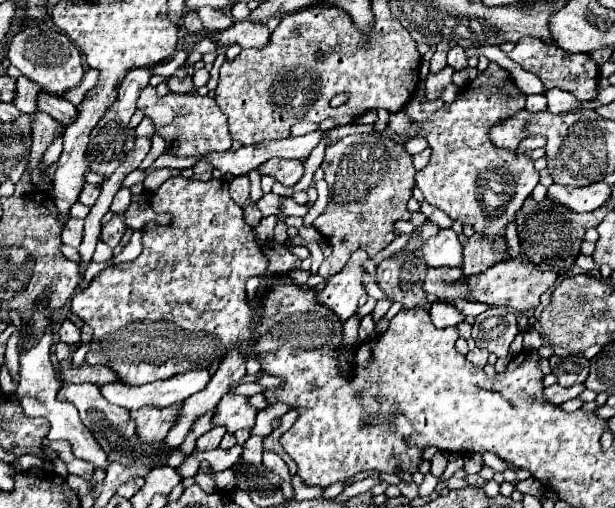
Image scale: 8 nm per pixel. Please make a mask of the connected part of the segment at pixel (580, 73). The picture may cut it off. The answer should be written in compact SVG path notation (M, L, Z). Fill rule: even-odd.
M522 37L522 41L516 43L516 47L508 53L508 57L522 65L524 71L530 71L538 75L544 83L544 89L560 87L570 93L574 93L580 101L590 101L596 97L596 83L598 83L598 67L590 59L588 53L568 53L554 45L542 45L542 41L534 37Z

